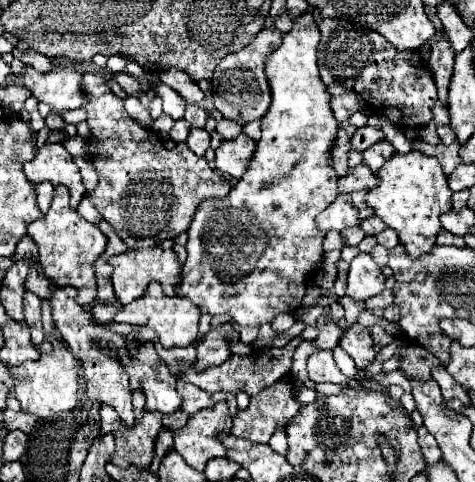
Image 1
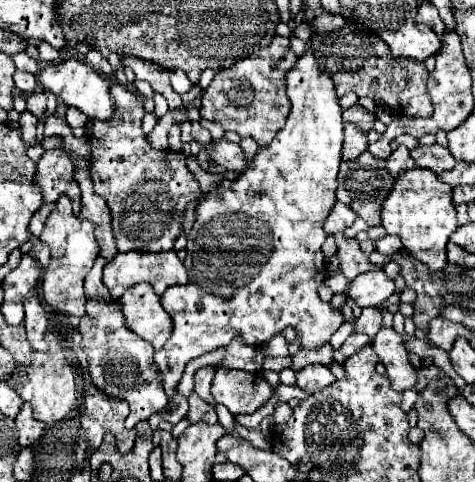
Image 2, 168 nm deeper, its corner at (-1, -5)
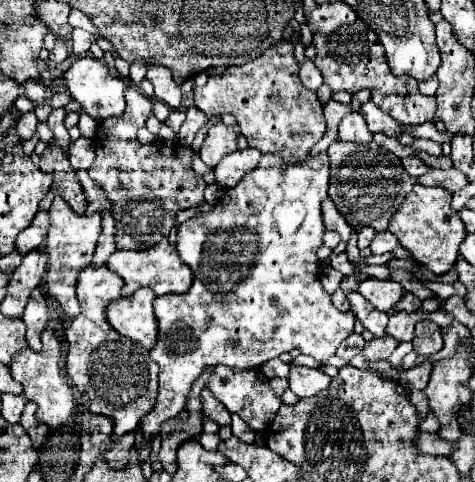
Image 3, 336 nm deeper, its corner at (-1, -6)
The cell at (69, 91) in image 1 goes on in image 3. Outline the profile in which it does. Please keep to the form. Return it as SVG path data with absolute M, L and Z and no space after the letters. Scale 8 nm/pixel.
M91 56L77 58L73 62L73 66L63 74L63 84L67 86L71 98L81 104L81 110L95 120L105 120L109 116L119 116L125 110L123 92L127 88L127 82L119 74L111 72L109 66L101 60L95 60Z

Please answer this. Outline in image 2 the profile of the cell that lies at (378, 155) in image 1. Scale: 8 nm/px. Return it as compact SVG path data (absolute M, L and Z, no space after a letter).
M401 145L401 147L397 147L393 153L391 153L391 157L387 159L387 169L391 169L391 173L401 173L401 171L407 171L407 169L415 169L417 165L415 165L415 161L411 159L411 155L409 155L409 149L405 147L405 145Z

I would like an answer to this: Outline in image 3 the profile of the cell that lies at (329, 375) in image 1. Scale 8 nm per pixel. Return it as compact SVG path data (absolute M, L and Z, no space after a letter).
M291 366L289 374L289 388L299 398L315 396L317 392L325 390L331 384L331 378L319 368L305 368L305 366Z

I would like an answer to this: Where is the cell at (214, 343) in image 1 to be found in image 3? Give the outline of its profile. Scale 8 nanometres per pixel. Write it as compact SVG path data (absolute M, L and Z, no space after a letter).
M203 388L203 392L201 392L201 402L203 402L203 414L209 416L211 420L215 420L219 426L231 422L231 414L227 412L227 408L223 404L219 404L217 398L207 388Z

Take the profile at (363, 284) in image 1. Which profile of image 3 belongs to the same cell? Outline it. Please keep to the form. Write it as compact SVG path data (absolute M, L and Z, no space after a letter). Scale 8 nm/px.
M367 278L359 282L359 294L377 310L389 312L403 296L403 286L393 280Z

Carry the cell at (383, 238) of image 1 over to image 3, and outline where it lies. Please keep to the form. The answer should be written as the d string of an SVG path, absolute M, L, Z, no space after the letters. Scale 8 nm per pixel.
M387 230L387 232L377 234L377 236L371 240L371 246L369 246L369 248L371 248L373 254L387 254L387 252L391 252L397 244L399 244L399 242L397 242L395 234L391 234L391 232Z

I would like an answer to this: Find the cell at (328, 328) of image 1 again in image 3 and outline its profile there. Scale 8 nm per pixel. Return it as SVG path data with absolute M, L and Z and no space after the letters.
M387 336L387 338L373 338L371 342L367 342L367 344L361 348L359 356L363 356L367 362L387 360L387 358L391 356L391 352L395 350L397 344L399 344L399 342L397 342L395 338L391 338L391 336Z

